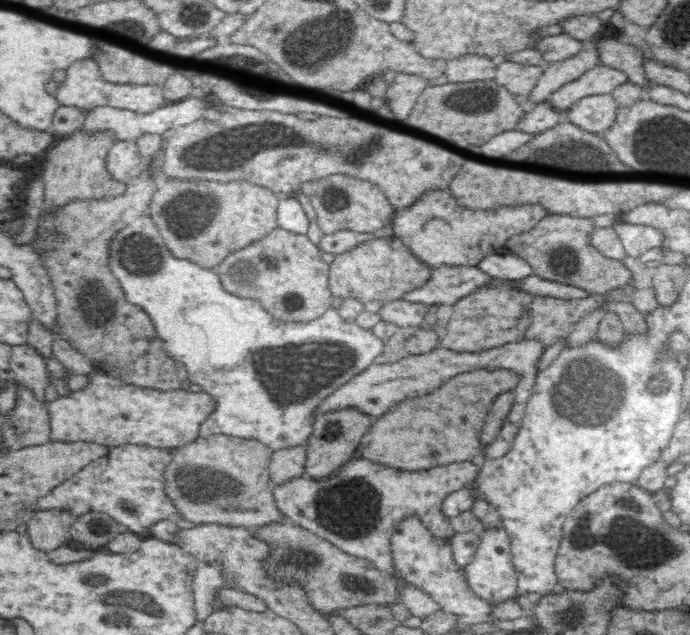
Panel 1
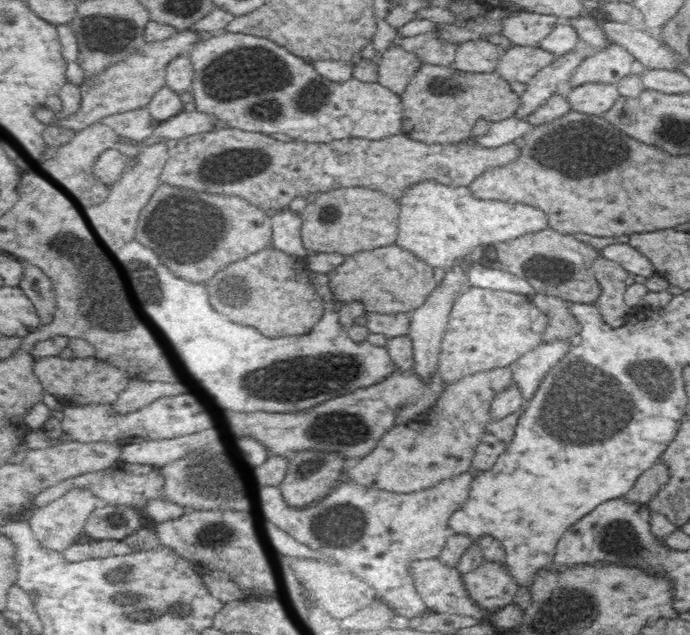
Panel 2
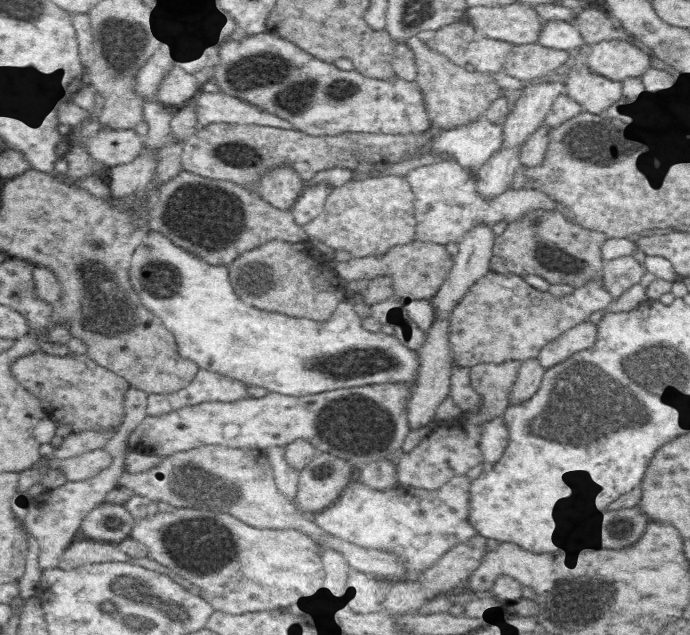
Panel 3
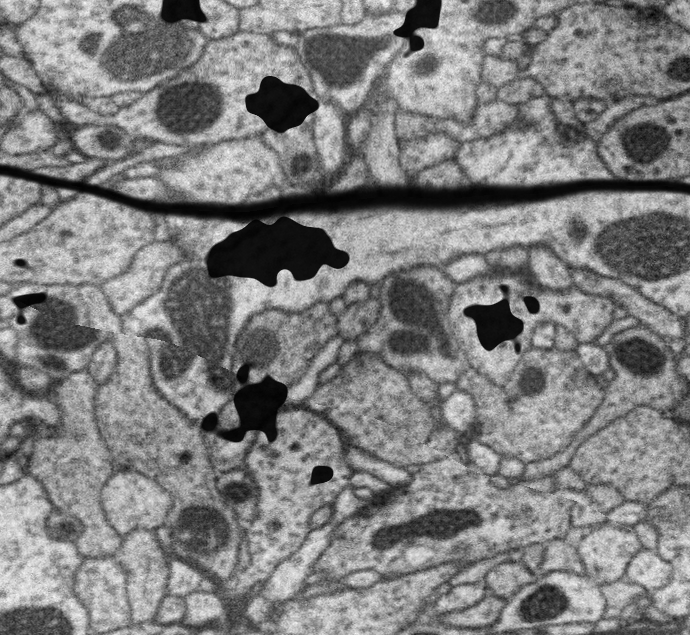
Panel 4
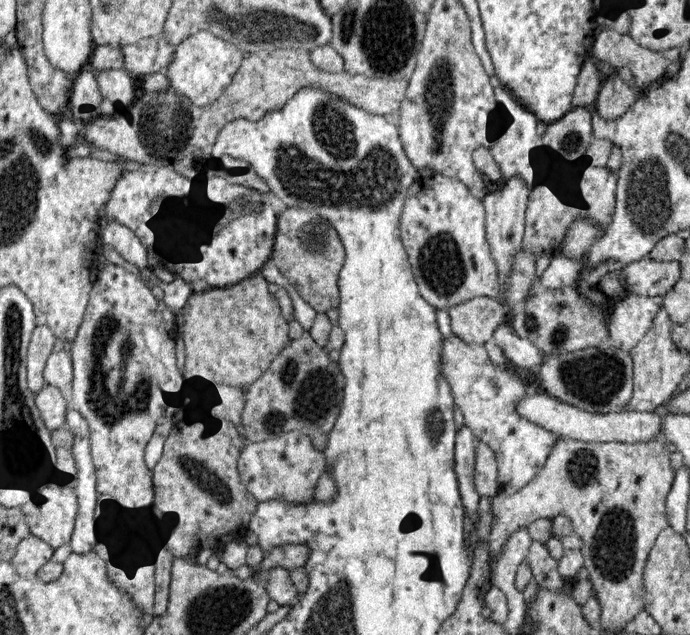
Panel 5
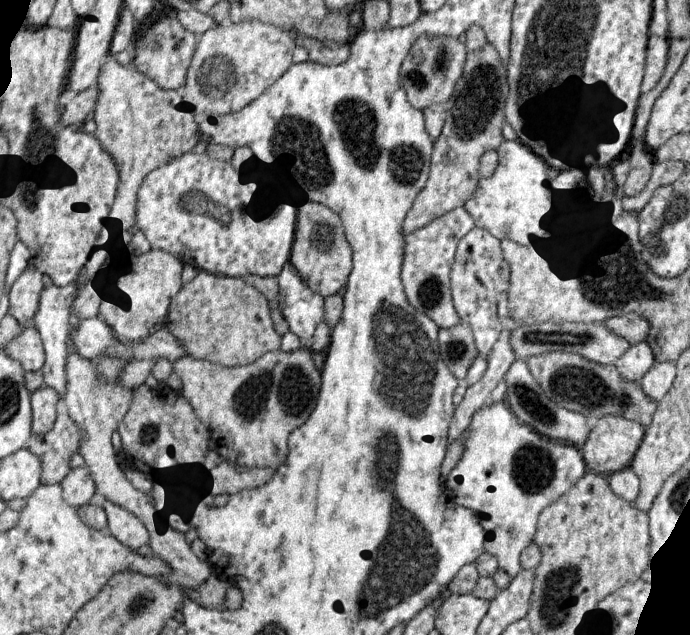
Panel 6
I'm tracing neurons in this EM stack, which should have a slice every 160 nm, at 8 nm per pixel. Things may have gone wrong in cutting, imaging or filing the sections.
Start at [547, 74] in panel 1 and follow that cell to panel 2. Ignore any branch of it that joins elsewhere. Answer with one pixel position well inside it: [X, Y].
[560, 70]

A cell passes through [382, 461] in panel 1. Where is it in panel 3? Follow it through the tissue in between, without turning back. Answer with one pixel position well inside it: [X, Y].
[448, 451]

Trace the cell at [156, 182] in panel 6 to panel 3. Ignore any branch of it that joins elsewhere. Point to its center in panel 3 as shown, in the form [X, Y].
[279, 187]

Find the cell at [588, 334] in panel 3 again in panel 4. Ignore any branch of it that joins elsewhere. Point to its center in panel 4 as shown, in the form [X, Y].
[660, 321]

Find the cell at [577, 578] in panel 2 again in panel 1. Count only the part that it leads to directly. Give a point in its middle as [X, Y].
[564, 618]

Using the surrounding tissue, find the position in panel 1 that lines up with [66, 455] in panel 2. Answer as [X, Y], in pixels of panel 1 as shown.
[57, 456]

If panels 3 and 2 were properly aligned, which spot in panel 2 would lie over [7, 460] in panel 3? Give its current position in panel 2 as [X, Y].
[16, 455]

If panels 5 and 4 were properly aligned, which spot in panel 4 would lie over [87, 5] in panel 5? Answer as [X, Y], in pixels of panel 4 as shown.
[106, 634]

